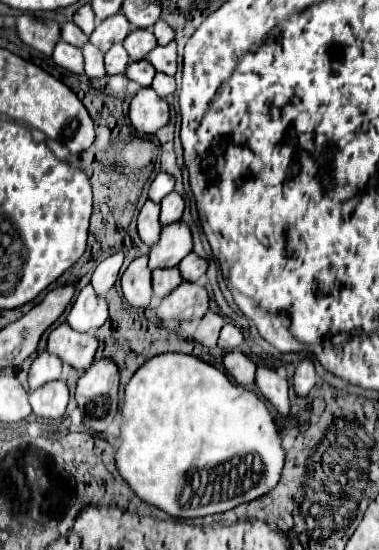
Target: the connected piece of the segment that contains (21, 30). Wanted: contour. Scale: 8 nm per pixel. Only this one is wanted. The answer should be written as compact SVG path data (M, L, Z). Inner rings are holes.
M18 16L16 20L18 36L24 44L36 48L38 52L52 56L52 48L60 40L60 26L54 20L42 20L36 16Z

